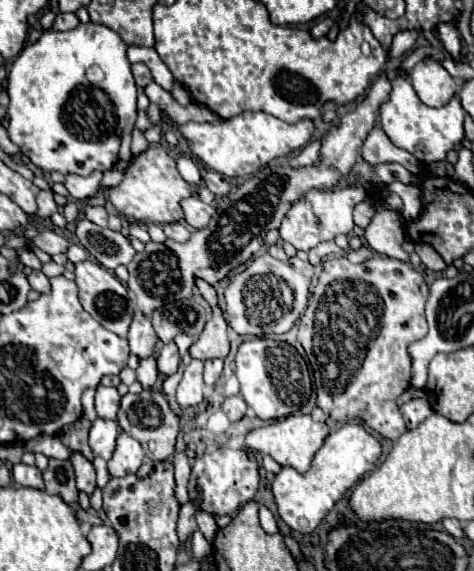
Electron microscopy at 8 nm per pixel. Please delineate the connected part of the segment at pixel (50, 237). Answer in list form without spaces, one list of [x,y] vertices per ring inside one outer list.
[[[44,230],[44,232],[40,232],[40,234],[32,240],[32,244],[38,246],[40,250],[48,252],[50,256],[60,254],[60,252],[66,252],[68,246],[70,246],[70,242],[68,242],[64,236],[56,234],[56,232],[52,232],[52,230]]]

